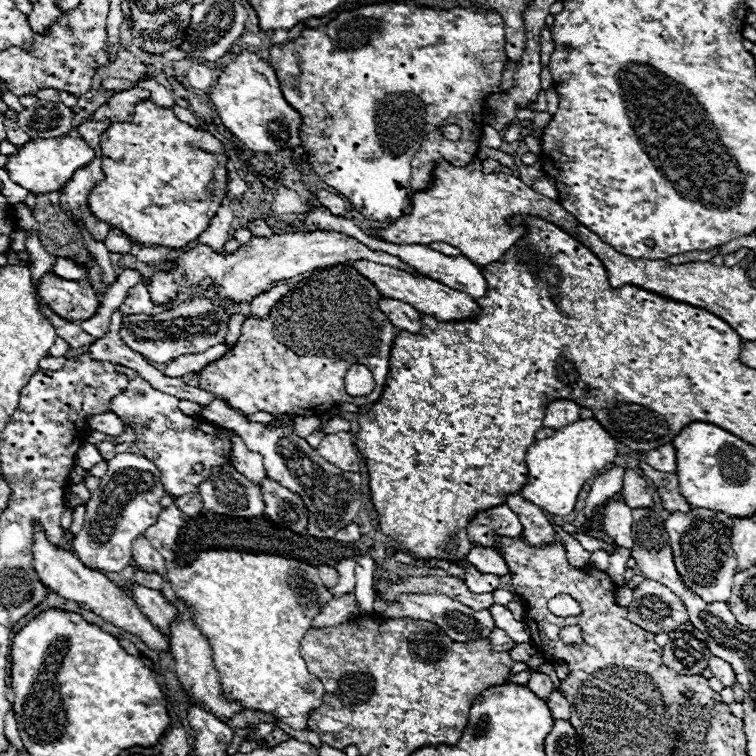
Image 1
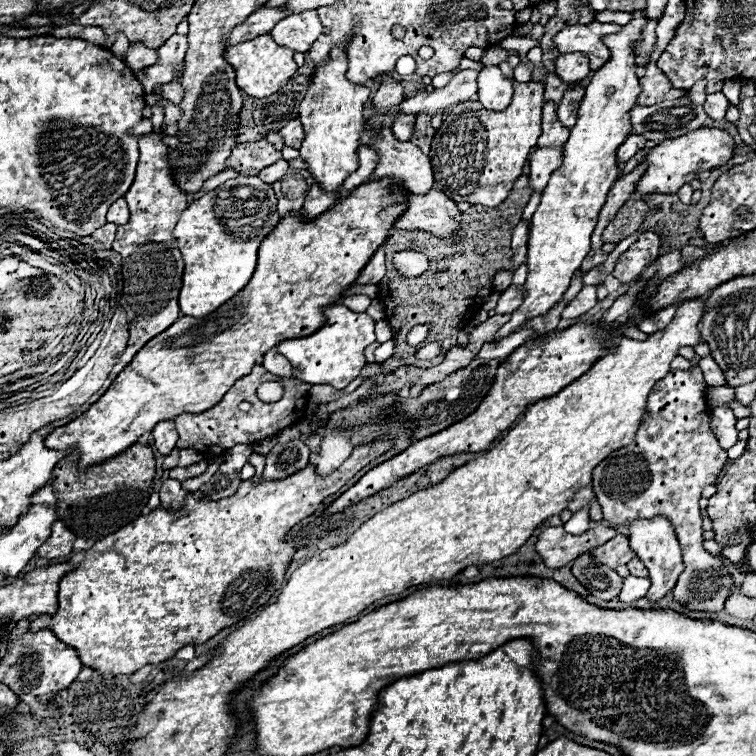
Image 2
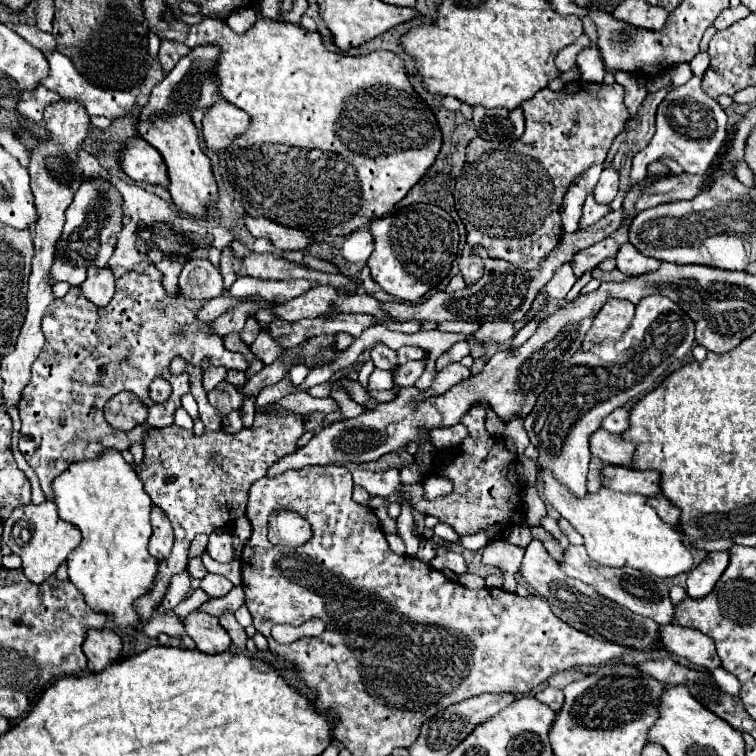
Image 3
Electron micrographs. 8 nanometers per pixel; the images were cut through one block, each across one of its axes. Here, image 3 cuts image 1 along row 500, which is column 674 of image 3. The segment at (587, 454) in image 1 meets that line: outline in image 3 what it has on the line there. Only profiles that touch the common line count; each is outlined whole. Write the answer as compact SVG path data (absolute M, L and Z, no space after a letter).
M542 470L544 480L544 496L546 502L554 506L554 510L566 518L578 534L584 538L584 546L588 556L602 566L630 566L642 572L650 572L658 578L678 576L682 572L690 572L692 554L690 548L684 546L682 534L676 532L670 524L664 524L646 498L640 494L620 494L606 486L600 486L598 492L588 492L584 498L574 496L564 484L560 484L552 472Z

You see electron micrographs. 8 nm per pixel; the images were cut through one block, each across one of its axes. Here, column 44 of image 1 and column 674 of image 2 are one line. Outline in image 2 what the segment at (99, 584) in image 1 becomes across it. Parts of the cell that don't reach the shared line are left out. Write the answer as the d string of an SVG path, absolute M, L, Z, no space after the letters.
M666 518L634 520L630 524L630 546L632 546L632 550L636 550L638 558L648 568L648 578L652 580L652 586L650 586L646 598L650 598L650 600L664 598L676 586L678 576L682 572L682 554L680 554L680 546L672 532L670 522Z

